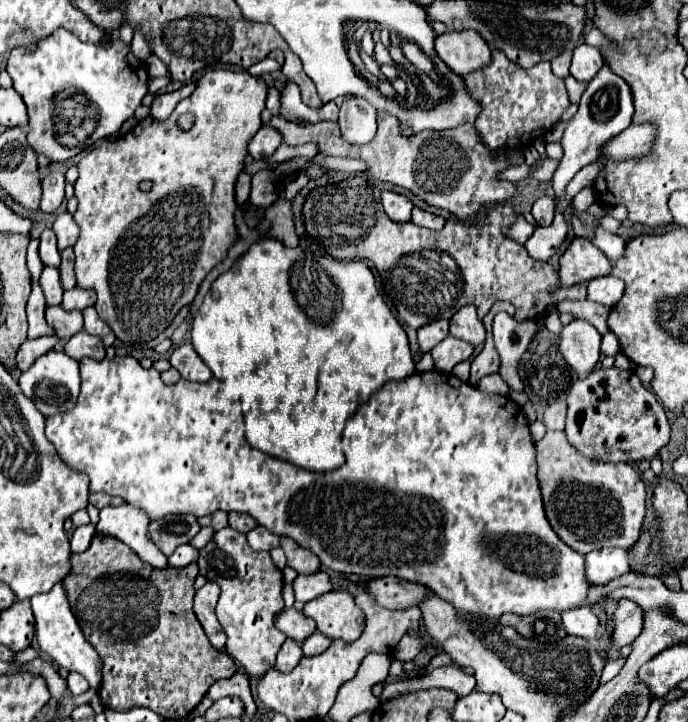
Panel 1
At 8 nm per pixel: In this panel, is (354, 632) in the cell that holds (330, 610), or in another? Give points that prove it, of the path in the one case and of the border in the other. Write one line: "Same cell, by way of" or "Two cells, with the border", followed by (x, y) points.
Same cell, by way of (342, 614)

